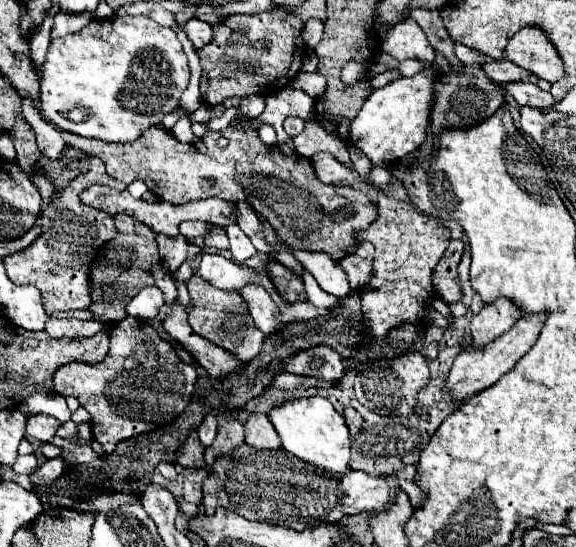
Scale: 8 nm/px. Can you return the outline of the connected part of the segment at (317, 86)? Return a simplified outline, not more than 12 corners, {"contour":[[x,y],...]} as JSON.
{"contour":[[298,73],[288,83],[290,89],[302,89],[320,97],[326,79],[316,73]]}

